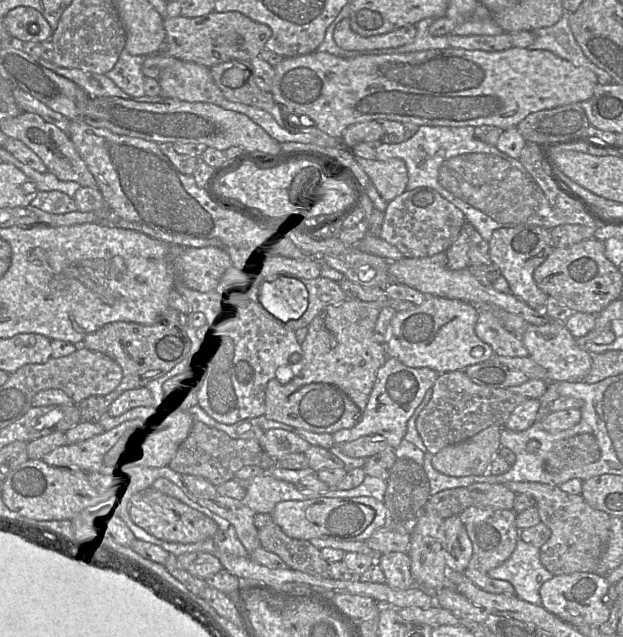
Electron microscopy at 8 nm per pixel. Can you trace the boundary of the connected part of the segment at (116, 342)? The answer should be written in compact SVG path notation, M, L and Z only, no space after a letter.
M168 308L149 325L125 321L105 324L86 335L80 346L111 357L122 369L122 380L115 390L106 395L87 397L77 404L81 421L99 423L107 415L111 403L123 392L145 387L150 381L161 377L183 360L190 349L190 340L185 330L184 315L173 308Z

